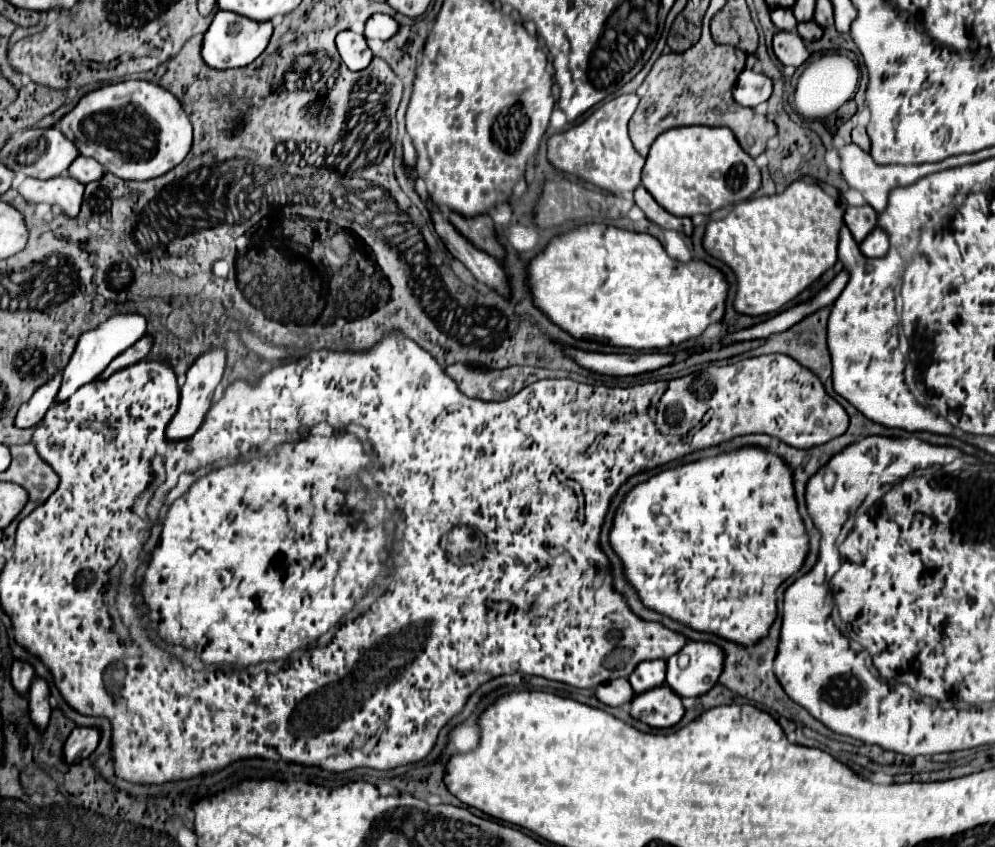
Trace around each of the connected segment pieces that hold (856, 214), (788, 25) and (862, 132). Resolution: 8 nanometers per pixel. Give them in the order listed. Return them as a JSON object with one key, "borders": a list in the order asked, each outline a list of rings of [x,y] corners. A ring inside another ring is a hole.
{"borders":[[[[848,206],[844,214],[844,224],[850,228],[854,240],[860,244],[878,224],[878,214],[874,212],[872,206]]],[[[774,8],[770,12],[770,18],[778,30],[794,30],[798,24],[792,14],[792,8]]],[[[856,126],[856,128],[852,130],[852,142],[854,142],[854,144],[858,144],[862,150],[870,152],[870,138],[868,138],[868,134],[866,134],[866,128],[864,128],[864,126]]]]}

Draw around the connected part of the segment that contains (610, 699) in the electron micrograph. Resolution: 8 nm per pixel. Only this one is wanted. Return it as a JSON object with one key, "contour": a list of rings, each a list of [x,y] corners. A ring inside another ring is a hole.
{"contour":[[[618,678],[618,680],[598,686],[596,698],[608,706],[622,706],[634,698],[634,690],[626,678]]]}

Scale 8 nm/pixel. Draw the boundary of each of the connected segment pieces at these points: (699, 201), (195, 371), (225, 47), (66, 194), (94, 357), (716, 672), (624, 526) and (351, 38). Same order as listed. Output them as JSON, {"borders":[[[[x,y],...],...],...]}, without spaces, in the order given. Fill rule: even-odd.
{"borders":[[[[682,126],[654,140],[642,170],[642,184],[674,216],[712,214],[726,204],[750,198],[760,188],[760,170],[754,158],[738,146],[730,128]]],[[[210,346],[206,352],[202,352],[202,356],[198,356],[194,360],[194,364],[190,366],[190,370],[186,374],[186,382],[180,388],[180,406],[178,406],[178,412],[174,414],[174,418],[170,420],[168,430],[166,430],[168,440],[190,438],[200,428],[200,424],[202,424],[210,404],[212,404],[214,390],[216,390],[216,386],[222,380],[224,366],[226,366],[226,350],[222,346]]],[[[218,10],[210,28],[204,34],[200,56],[210,68],[218,68],[218,70],[248,66],[264,52],[270,36],[272,36],[272,22],[254,22],[234,12]]],[[[26,178],[18,186],[20,196],[26,202],[32,204],[56,204],[62,208],[62,212],[70,218],[76,218],[82,204],[84,184],[74,178],[50,178],[50,180],[38,180],[38,178]]],[[[138,312],[108,316],[96,328],[82,332],[82,336],[78,336],[78,344],[76,344],[72,356],[70,356],[70,362],[64,368],[62,388],[60,388],[58,396],[56,396],[56,402],[64,402],[76,388],[80,388],[80,386],[96,380],[118,354],[122,354],[124,350],[128,350],[144,334],[146,334],[146,316],[142,316]]],[[[686,642],[686,646],[668,658],[666,684],[678,696],[706,694],[722,674],[724,652],[714,642]]],[[[744,448],[740,452],[728,452],[728,454],[718,454],[714,458],[704,458],[686,466],[678,466],[678,468],[670,468],[664,470],[656,476],[652,476],[648,482],[638,484],[636,488],[630,490],[630,494],[624,498],[620,510],[616,512],[614,518],[614,526],[610,532],[610,542],[616,550],[616,554],[622,558],[624,562],[624,570],[628,580],[632,582],[632,586],[638,590],[642,602],[678,622],[688,624],[694,630],[700,632],[714,632],[722,638],[728,638],[736,644],[754,644],[758,642],[762,636],[768,634],[770,624],[776,618],[776,588],[796,570],[800,570],[804,558],[806,558],[806,550],[808,550],[808,534],[806,528],[802,524],[802,518],[798,514],[796,508],[796,500],[794,500],[794,486],[792,486],[792,472],[790,468],[782,462],[782,458],[762,452],[758,448]]],[[[344,30],[336,36],[336,48],[350,70],[364,70],[372,62],[372,50],[362,34]]]]}

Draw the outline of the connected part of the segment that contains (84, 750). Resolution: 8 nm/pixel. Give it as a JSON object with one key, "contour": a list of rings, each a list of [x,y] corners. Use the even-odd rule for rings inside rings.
{"contour":[[[74,728],[64,742],[64,750],[62,750],[64,762],[66,764],[82,762],[94,752],[98,740],[100,740],[100,734],[96,728]]]}

